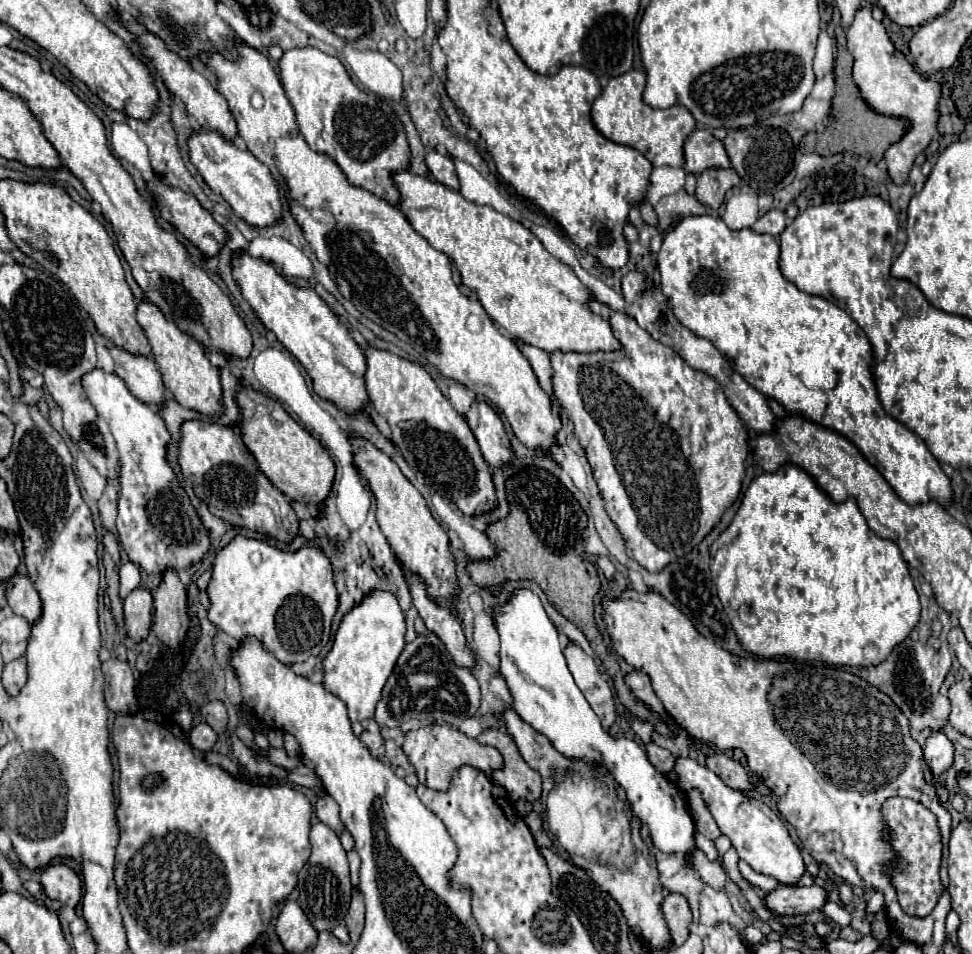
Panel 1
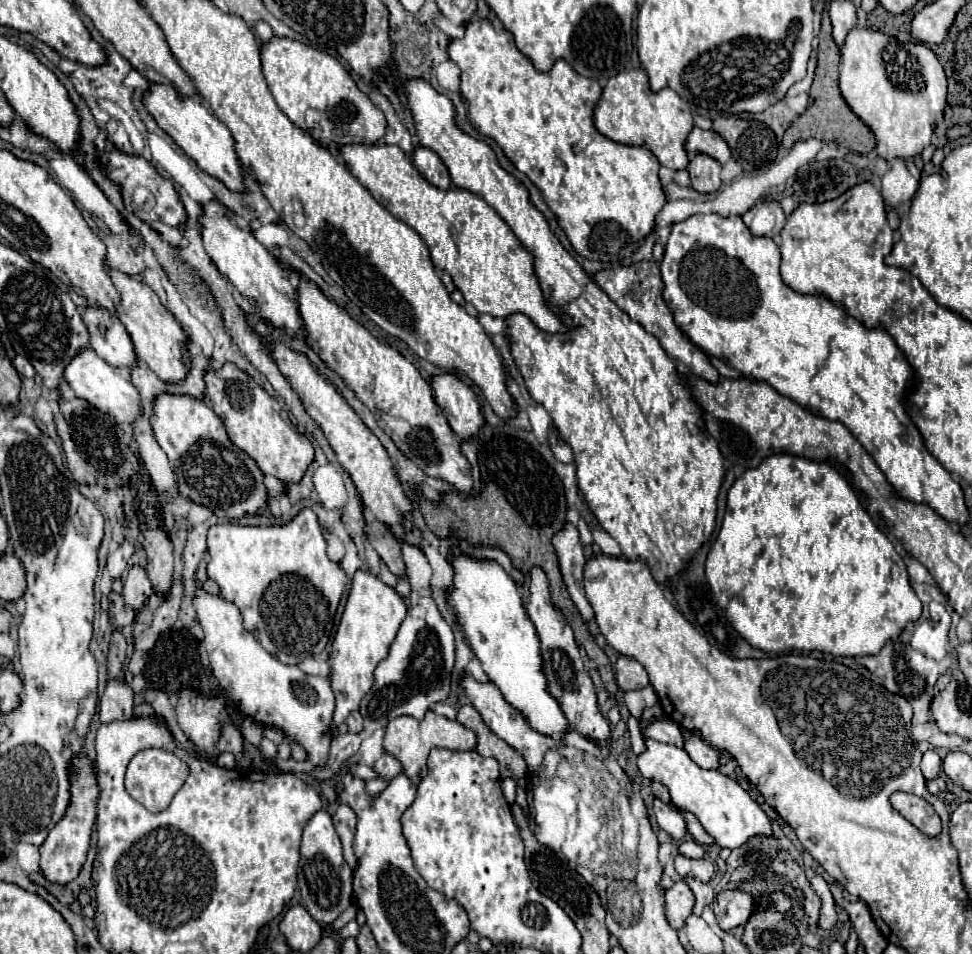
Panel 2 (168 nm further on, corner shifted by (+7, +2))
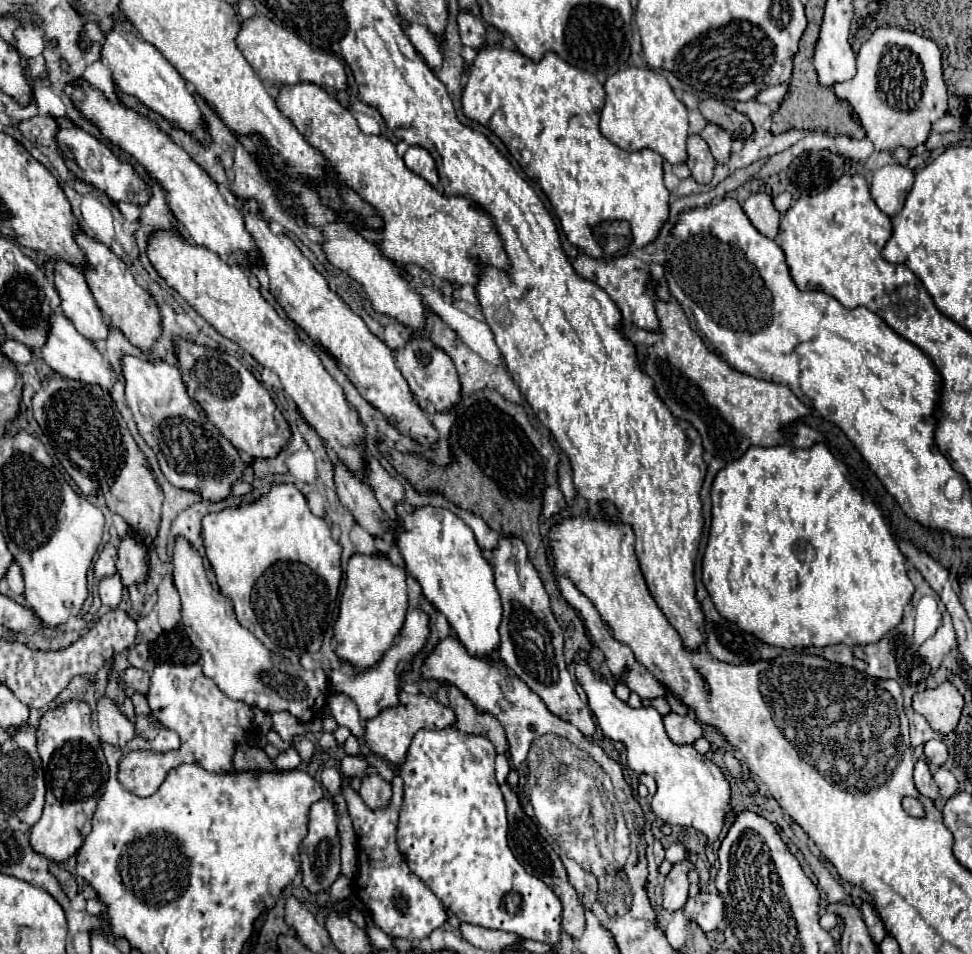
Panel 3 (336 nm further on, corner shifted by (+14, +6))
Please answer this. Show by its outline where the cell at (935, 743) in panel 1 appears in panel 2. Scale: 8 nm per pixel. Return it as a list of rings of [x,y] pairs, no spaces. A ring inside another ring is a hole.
[[[929,749],[923,753],[923,761],[921,761],[921,771],[925,775],[925,779],[935,779],[941,771],[941,757],[935,749]]]

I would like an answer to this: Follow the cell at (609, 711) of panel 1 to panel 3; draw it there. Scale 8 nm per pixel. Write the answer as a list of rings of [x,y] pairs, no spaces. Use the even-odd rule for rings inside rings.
[[[502,535],[496,549],[492,549],[492,569],[494,585],[502,601],[502,625],[498,627],[500,643],[496,649],[498,657],[546,703],[550,713],[554,713],[556,717],[560,715],[562,719],[578,727],[582,735],[594,735],[596,723],[586,703],[578,697],[574,679],[566,669],[564,635],[552,615],[550,597],[544,591],[540,575],[528,559],[526,545],[516,535]]]

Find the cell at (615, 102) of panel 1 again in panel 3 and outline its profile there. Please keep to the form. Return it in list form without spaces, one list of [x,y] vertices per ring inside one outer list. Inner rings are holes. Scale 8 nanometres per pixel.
[[[626,67],[610,75],[604,83],[604,89],[606,105],[600,115],[600,131],[604,137],[624,151],[640,151],[644,147],[652,149],[672,165],[684,163],[688,159],[688,109],[676,99],[664,75],[652,69]]]

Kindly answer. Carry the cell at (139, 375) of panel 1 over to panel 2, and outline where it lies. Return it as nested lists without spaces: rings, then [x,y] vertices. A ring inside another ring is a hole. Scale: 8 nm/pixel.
[[[87,307],[85,325],[89,329],[89,347],[111,367],[133,369],[137,365],[137,355],[133,341],[117,319],[115,313],[107,309]]]

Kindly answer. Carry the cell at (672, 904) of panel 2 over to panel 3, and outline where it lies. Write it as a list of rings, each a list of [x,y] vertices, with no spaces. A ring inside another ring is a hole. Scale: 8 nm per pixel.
[[[688,859],[678,861],[672,865],[670,873],[666,875],[664,887],[662,887],[662,907],[668,911],[678,911],[684,907],[688,899],[688,871],[692,869],[692,863]]]

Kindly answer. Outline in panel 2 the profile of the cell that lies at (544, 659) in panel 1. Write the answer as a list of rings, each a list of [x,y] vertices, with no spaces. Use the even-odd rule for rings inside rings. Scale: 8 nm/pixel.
[[[457,553],[451,565],[455,571],[455,589],[449,591],[449,603],[457,609],[459,625],[485,673],[499,687],[505,701],[513,705],[535,731],[563,741],[571,725],[561,709],[561,701],[547,689],[549,681],[543,671],[541,639],[525,613],[517,583],[495,561],[475,561]]]

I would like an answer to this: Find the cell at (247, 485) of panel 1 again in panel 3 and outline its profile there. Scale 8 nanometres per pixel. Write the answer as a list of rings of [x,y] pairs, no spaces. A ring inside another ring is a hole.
[[[124,355],[122,357],[122,375],[126,381],[126,405],[132,411],[132,417],[138,425],[140,437],[156,453],[164,477],[180,489],[202,493],[202,497],[208,501],[226,499],[230,495],[232,483],[240,481],[240,477],[242,477],[244,461],[242,461],[240,453],[236,451],[236,447],[208,421],[202,407],[194,399],[188,397],[186,385],[180,377],[178,367],[166,363],[164,359],[146,359],[146,357]]]

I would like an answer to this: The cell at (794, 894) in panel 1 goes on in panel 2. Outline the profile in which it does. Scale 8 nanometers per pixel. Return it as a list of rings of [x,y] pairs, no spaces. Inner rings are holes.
[[[719,891],[713,903],[719,927],[729,931],[737,925],[745,925],[757,911],[757,895],[745,891]]]

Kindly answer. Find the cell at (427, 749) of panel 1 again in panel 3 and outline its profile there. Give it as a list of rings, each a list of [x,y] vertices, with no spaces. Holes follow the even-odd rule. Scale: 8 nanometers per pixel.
[[[400,691],[400,703],[390,709],[382,709],[376,717],[366,721],[366,731],[364,731],[364,745],[370,753],[376,753],[384,759],[388,759],[394,765],[400,765],[406,759],[408,745],[414,737],[416,731],[420,729],[444,729],[456,721],[454,711],[442,703],[438,703],[434,697],[428,697],[424,693],[412,695]]]

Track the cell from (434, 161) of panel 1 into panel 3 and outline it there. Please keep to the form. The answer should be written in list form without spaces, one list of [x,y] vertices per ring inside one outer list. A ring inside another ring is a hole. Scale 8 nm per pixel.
[[[408,147],[404,153],[404,163],[408,169],[412,169],[416,175],[424,177],[432,187],[438,183],[438,171],[434,165],[432,155],[422,147]]]

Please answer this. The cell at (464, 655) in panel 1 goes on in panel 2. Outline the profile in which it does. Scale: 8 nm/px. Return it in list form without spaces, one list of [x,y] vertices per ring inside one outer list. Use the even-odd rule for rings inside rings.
[[[369,521],[367,527],[367,537],[371,541],[371,545],[375,547],[375,551],[379,553],[379,557],[387,563],[389,571],[395,577],[407,577],[405,573],[405,563],[401,561],[401,545],[399,541],[391,535],[391,531],[387,529],[387,525],[379,523],[379,521]]]

